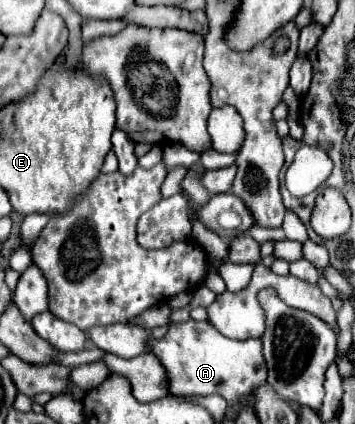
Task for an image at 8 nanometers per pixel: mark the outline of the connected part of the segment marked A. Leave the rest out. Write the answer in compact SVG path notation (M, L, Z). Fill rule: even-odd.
M187 320L185 324L169 326L169 332L155 342L149 342L151 352L163 360L173 394L219 394L229 404L241 404L259 382L267 382L267 366L261 352L261 340L231 340L215 330L211 322Z

